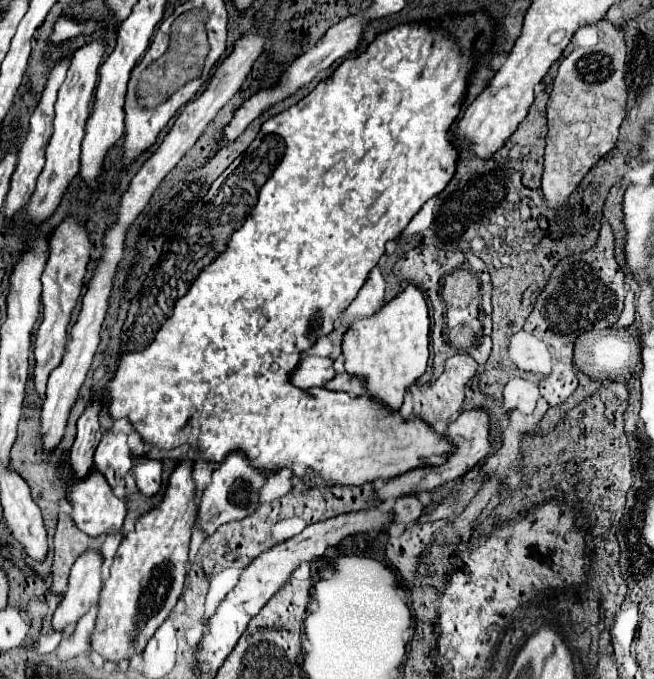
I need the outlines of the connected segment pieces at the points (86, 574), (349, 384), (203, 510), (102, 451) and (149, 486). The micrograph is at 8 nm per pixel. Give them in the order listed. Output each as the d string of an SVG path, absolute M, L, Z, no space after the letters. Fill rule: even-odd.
M96 550L82 554L70 572L68 590L54 612L52 628L60 634L66 634L72 624L78 622L96 602L102 590L102 556Z
M342 372L342 374L336 374L328 384L326 384L328 390L334 390L334 392L346 392L350 396L362 396L364 394L364 386L362 382L358 382L358 378Z
M240 452L230 454L230 458L226 458L226 462L222 462L212 472L212 482L200 498L200 510L196 514L194 526L202 524L202 532L206 536L212 536L218 526L246 518L248 514L252 514L258 508L258 492L264 486L264 482L266 482L266 474L262 474L254 466L250 466L246 456L242 456Z
M104 434L94 456L96 470L104 474L112 488L124 486L124 476L132 470L130 448L126 444L126 436L120 434Z
M140 456L138 460L134 460L134 476L138 482L138 490L144 496L154 496L162 488L162 462Z

